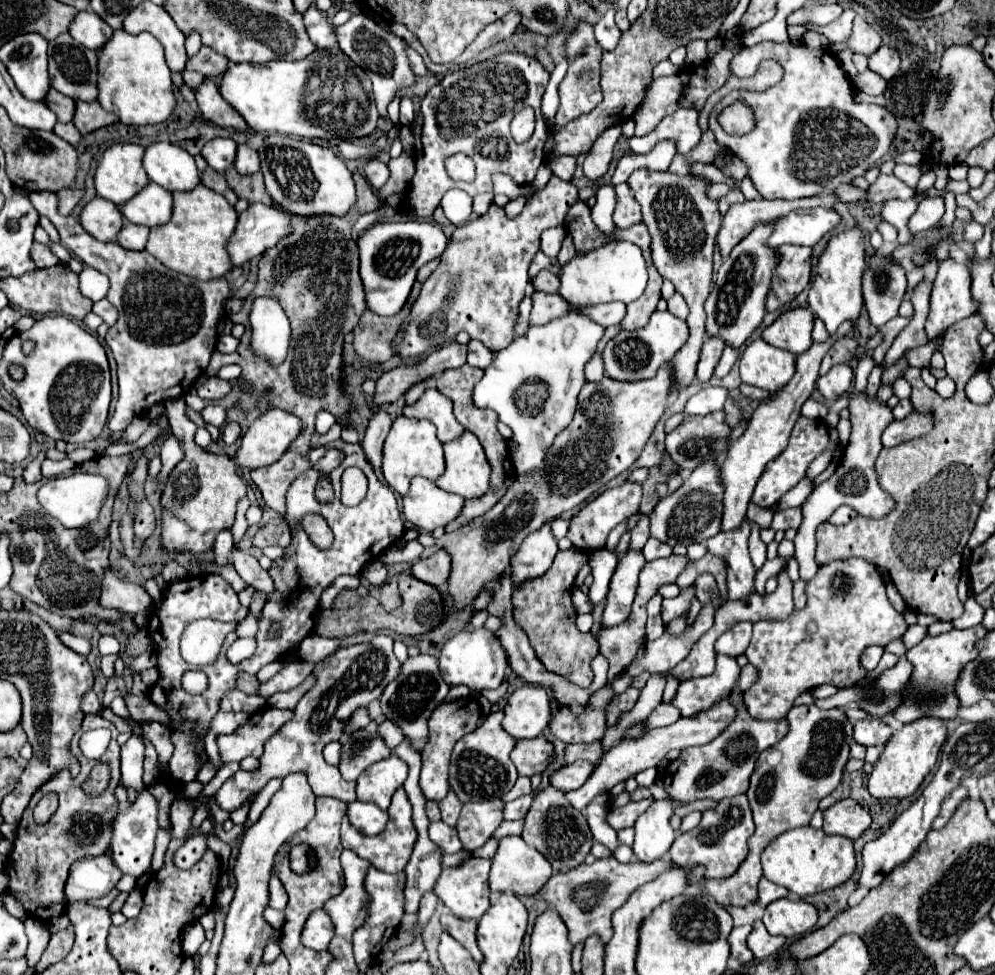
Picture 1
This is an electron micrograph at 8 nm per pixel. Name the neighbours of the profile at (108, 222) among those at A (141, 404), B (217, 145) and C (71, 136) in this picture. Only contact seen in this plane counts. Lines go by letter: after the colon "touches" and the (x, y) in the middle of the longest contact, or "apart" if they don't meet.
A: touches (92, 235)
B: apart
C: apart

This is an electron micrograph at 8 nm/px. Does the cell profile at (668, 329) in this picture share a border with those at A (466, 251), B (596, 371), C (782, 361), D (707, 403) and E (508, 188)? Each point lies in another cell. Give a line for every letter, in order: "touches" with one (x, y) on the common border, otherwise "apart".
A: apart
B: touches (603, 363)
C: apart
D: apart
E: apart

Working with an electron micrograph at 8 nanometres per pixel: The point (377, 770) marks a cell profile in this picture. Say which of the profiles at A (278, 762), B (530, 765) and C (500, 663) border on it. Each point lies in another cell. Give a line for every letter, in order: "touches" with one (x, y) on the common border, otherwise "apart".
A: touches (355, 790)
B: apart
C: apart

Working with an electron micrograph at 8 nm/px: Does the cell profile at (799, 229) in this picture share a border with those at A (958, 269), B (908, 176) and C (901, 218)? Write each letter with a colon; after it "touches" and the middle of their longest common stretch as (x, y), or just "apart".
A: apart
B: apart
C: apart

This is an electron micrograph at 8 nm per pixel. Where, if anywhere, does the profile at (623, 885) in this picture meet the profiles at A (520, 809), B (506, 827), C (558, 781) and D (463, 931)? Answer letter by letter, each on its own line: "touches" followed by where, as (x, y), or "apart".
A: apart
B: apart
C: apart
D: apart

